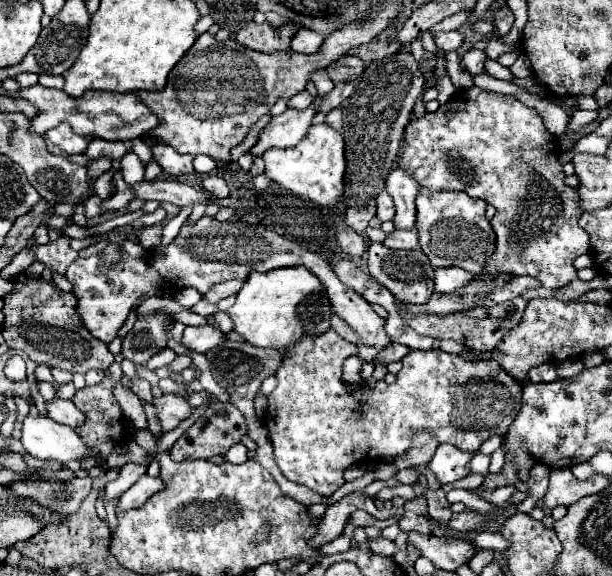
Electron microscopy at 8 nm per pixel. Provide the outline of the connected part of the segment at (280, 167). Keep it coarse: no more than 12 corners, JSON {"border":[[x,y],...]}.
{"border":[[316,124],[262,154],[266,176],[304,200],[342,196],[344,138]]}

